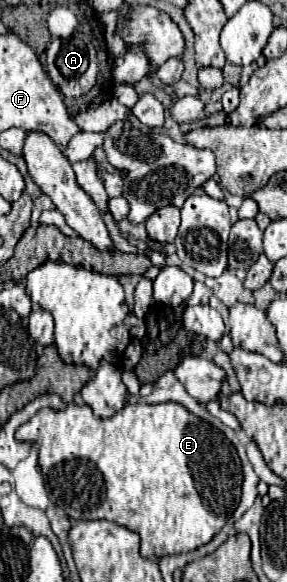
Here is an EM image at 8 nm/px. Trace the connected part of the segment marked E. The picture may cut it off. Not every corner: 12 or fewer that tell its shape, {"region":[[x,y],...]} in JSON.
{"region":[[182,404],[40,410],[50,502],[162,558],[240,502],[226,436]]}

